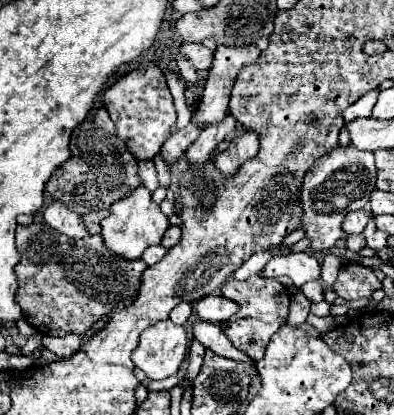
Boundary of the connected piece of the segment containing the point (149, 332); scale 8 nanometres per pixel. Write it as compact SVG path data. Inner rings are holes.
M171 320L155 322L145 328L139 346L133 352L133 364L141 368L147 378L161 380L175 374L187 354L187 332Z

